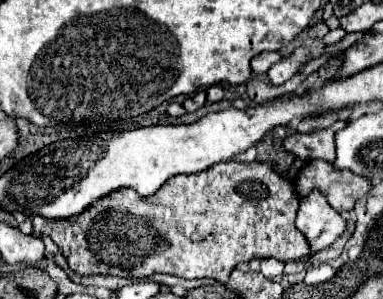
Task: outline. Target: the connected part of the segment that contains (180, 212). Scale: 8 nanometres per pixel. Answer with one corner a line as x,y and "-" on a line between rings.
227,161
207,169
205,173
173,177
151,197
141,197
133,189
117,189
95,201
81,215
69,219
45,219
37,215
33,217
33,229
35,233
49,235
65,255
71,271
79,275
105,273
141,279
155,273
167,273
183,279
211,277
227,283
231,271
239,263
265,257
297,261
311,255
307,237
293,223
297,205
299,195
293,183
285,179
273,163

